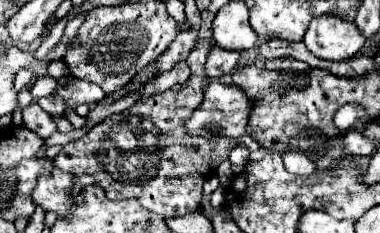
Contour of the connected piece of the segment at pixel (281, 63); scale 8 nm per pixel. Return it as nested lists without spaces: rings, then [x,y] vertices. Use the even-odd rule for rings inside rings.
[[[274,58],[266,60],[268,70],[308,70],[308,64],[298,62],[296,58]]]

